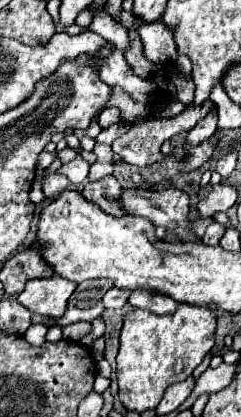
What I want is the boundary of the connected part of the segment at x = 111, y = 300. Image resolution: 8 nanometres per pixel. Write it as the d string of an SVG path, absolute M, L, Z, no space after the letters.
M113 288L109 290L105 296L103 296L103 304L105 308L123 308L127 304L127 298L129 298L129 290L119 290L119 288Z

